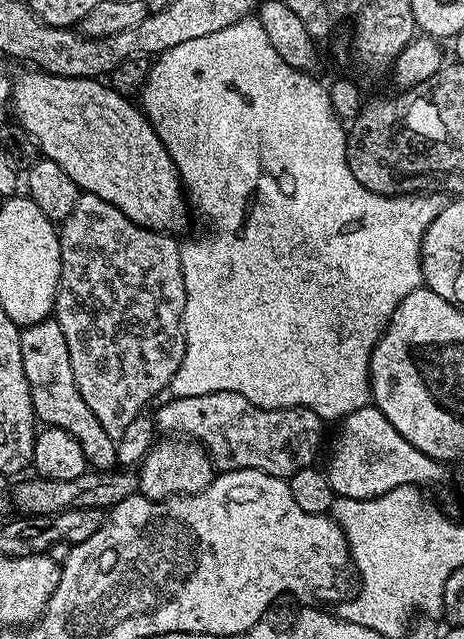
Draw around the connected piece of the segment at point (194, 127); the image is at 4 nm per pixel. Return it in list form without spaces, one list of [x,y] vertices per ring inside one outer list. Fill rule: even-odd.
[[[250,16],[243,19],[242,22],[231,24],[227,28],[222,28],[220,32],[211,32],[211,36],[198,36],[196,40],[187,40],[187,44],[175,44],[175,48],[166,50],[164,54],[156,55],[155,61],[149,67],[149,74],[145,77],[145,84],[139,91],[140,109],[143,111],[149,123],[153,126],[155,132],[159,136],[159,140],[163,142],[170,157],[173,158],[175,168],[181,177],[181,184],[185,187],[188,197],[201,209],[201,214],[205,218],[209,218],[209,222],[213,227],[210,228],[209,234],[205,234],[201,239],[193,238],[190,242],[182,241],[181,248],[181,263],[183,264],[183,284],[185,285],[185,355],[183,356],[183,364],[179,364],[179,372],[175,372],[175,376],[171,380],[168,388],[168,393],[174,398],[186,398],[187,396],[207,396],[211,392],[239,392],[239,396],[247,396],[247,400],[251,400],[251,404],[262,406],[263,408],[271,408],[272,410],[282,410],[283,408],[291,408],[292,406],[302,406],[308,410],[313,410],[323,419],[342,420],[349,413],[355,412],[356,409],[361,409],[364,406],[370,405],[371,391],[369,388],[369,361],[371,360],[371,352],[375,348],[375,344],[381,338],[381,334],[385,331],[385,325],[391,320],[391,316],[395,312],[395,308],[399,308],[399,304],[403,300],[407,300],[407,296],[411,292],[422,289],[423,279],[421,277],[421,241],[427,232],[427,228],[431,224],[431,220],[435,220],[435,216],[439,216],[443,205],[442,195],[433,192],[422,192],[419,194],[410,194],[408,196],[390,196],[387,194],[376,194],[367,188],[363,188],[363,184],[359,184],[353,180],[353,170],[350,166],[345,165],[345,140],[347,137],[346,127],[342,121],[334,113],[332,102],[329,100],[329,91],[323,85],[313,79],[312,73],[303,70],[293,70],[281,59],[279,52],[275,52],[275,48],[271,48],[271,40],[267,40],[267,32],[263,32],[261,23],[256,17]]]

